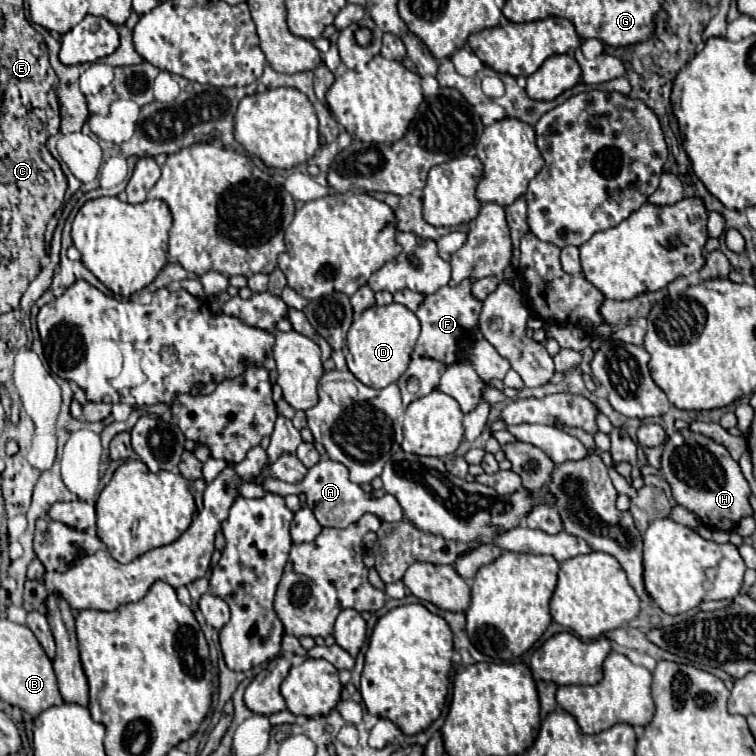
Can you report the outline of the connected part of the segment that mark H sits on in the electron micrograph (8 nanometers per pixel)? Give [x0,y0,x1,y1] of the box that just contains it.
[660,431,754,529]

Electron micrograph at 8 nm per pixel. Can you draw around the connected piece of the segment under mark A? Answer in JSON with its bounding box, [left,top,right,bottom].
[264,459,403,529]

